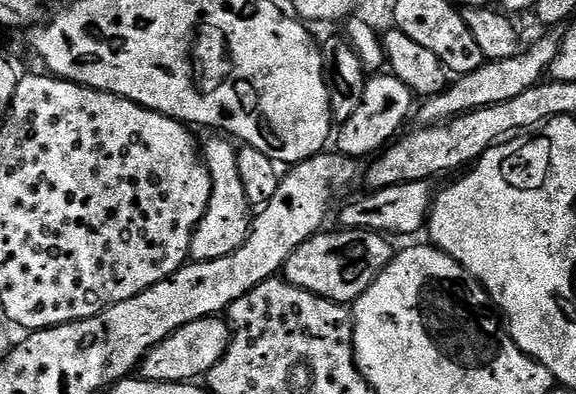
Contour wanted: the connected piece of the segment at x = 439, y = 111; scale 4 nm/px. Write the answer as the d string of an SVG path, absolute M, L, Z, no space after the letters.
M541 38L534 46L526 45L521 53L507 60L487 60L482 66L475 68L475 72L467 72L450 81L446 89L438 95L424 99L416 111L415 118L418 118L421 126L435 126L460 114L470 114L473 110L482 110L488 106L503 104L507 100L514 100L520 93L540 83L548 75L549 66L555 60L558 47L557 38Z

